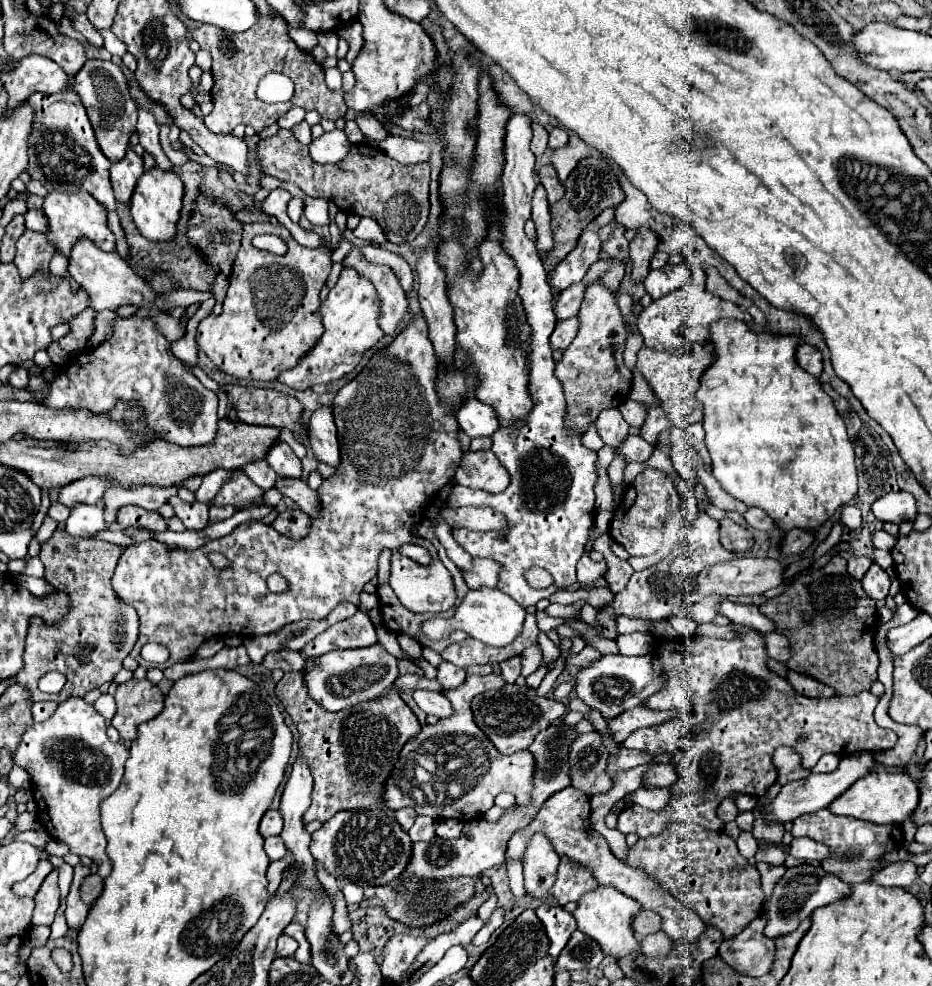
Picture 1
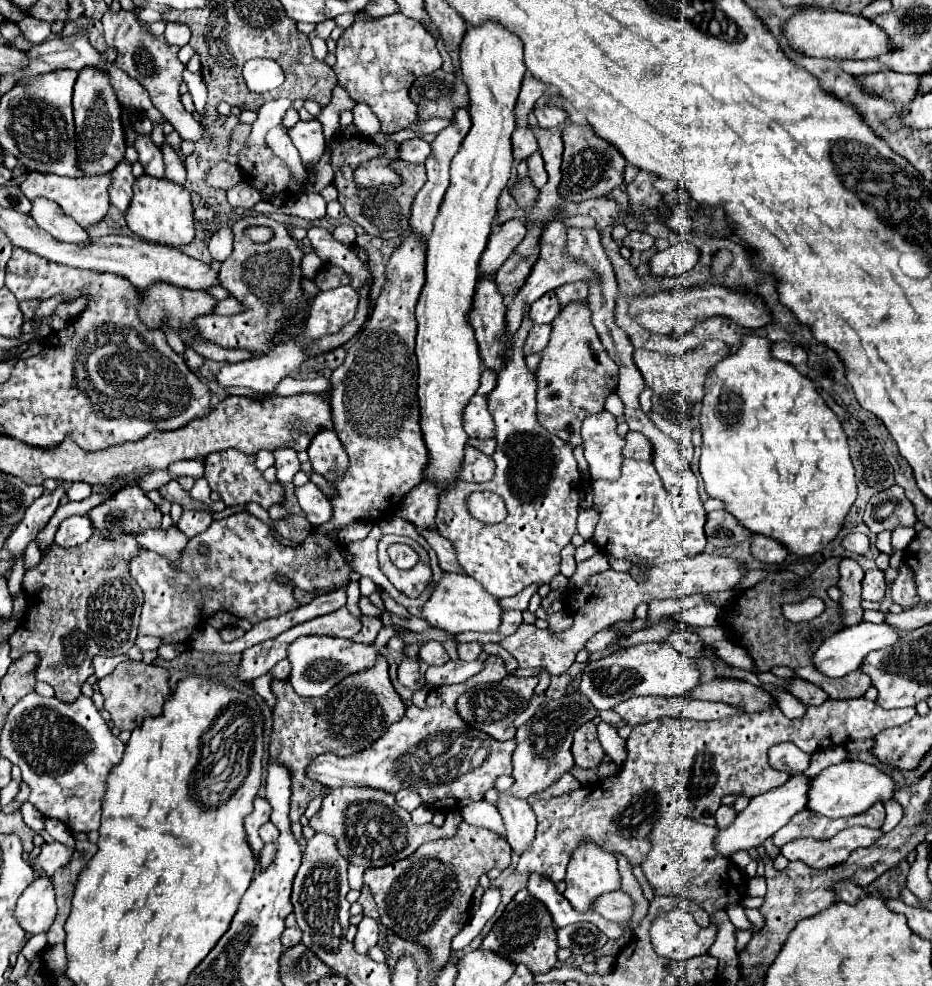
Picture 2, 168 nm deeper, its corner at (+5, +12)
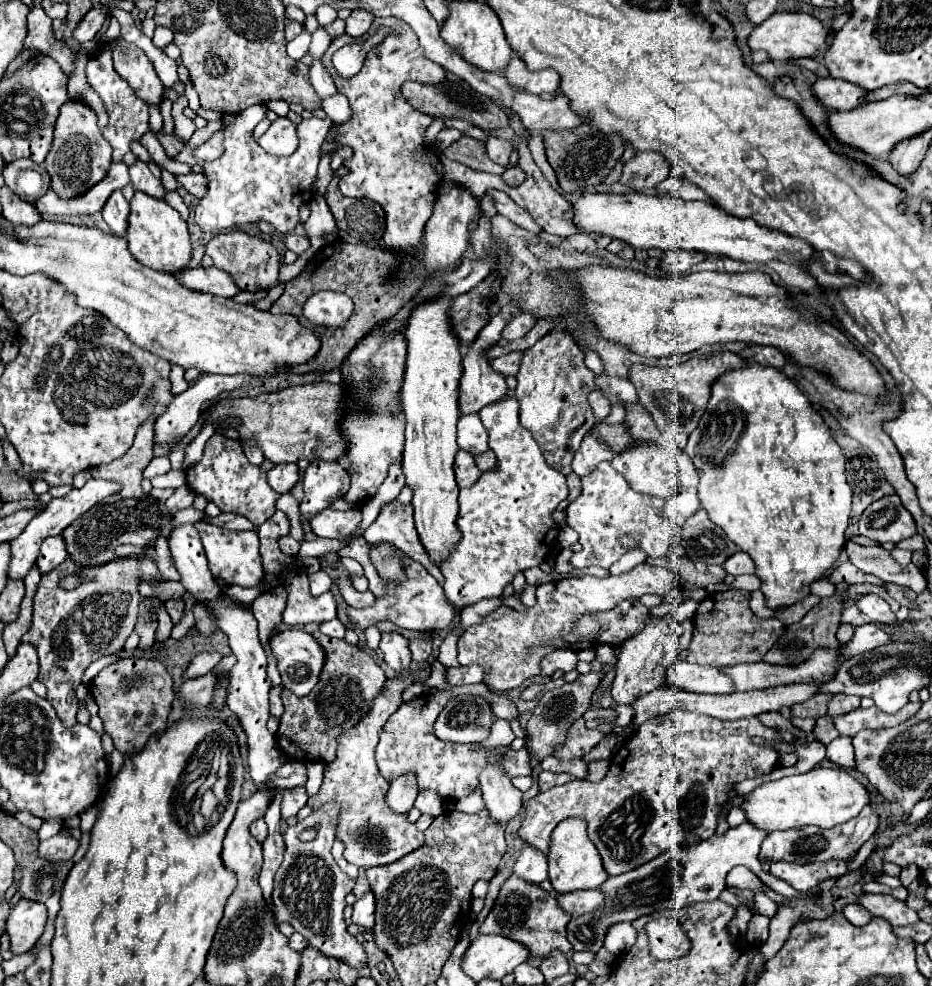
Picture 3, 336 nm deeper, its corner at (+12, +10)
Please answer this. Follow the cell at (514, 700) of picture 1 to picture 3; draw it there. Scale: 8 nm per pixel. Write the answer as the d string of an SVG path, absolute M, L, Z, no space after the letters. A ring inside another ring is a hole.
M458 696L440 712L434 732L440 740L482 742L490 736L496 714L482 696Z

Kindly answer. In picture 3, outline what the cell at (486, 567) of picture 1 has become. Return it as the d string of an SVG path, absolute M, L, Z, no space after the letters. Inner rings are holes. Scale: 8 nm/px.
M392 500L392 504L386 504L380 510L380 516L376 522L364 532L366 542L392 542L396 544L406 556L420 562L438 582L444 580L440 566L436 566L424 544L420 542L418 530L414 526L414 512L412 506L402 506L398 500Z

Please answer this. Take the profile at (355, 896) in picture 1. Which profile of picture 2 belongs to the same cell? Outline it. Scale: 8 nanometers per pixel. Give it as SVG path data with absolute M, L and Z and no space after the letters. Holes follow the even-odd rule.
M355 864L349 866L349 884L351 884L353 890L361 888L361 884L363 884L363 870L365 870L363 866L355 866Z

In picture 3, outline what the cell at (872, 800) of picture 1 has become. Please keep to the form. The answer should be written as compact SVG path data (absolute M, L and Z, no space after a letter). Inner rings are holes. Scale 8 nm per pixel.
M816 766L806 774L788 776L782 780L762 784L760 788L744 796L742 808L746 812L746 820L752 820L752 824L768 832L774 832L774 830L800 828L804 824L834 828L836 824L856 818L868 802L870 802L870 792L866 790L864 784L858 782L856 776L838 766L832 768Z

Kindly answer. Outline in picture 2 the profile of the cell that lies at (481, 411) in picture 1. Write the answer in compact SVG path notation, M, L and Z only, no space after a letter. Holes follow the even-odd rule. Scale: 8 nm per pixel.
M475 394L465 408L465 432L471 438L495 438L495 424L487 408L487 398Z

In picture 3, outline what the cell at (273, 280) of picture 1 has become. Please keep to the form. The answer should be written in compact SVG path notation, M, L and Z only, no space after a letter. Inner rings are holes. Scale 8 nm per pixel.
M244 230L222 232L222 234L216 234L206 244L206 254L214 260L214 266L228 272L232 276L232 280L236 282L236 286L244 292L260 292L260 290L268 292L278 282L280 254L262 236L254 236Z

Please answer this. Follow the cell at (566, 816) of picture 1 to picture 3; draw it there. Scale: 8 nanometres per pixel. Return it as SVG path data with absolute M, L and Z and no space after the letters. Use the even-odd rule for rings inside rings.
M542 770L540 776L538 776L538 788L540 788L540 792L546 792L546 790L550 790L554 786L562 786L570 780L574 780L570 774L556 774L556 772Z

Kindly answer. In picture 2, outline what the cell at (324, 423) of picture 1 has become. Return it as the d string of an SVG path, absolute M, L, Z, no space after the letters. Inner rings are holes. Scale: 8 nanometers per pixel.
M323 430L321 434L317 434L307 452L313 472L321 474L325 480L335 482L347 472L349 458L335 432Z

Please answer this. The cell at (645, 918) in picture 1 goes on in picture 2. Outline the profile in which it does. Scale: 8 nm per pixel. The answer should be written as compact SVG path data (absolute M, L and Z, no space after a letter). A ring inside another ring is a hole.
M615 890L611 894L601 894L601 898L595 900L593 910L597 914L601 914L603 918L607 918L607 920L627 922L631 918L631 914L633 914L633 902L625 892Z

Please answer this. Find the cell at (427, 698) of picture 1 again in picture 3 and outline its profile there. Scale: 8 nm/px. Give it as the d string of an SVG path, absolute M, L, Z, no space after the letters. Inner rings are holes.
M382 632L382 642L380 642L380 650L384 652L384 658L388 660L388 666L398 672L398 674L406 674L410 670L412 664L412 656L410 656L410 648L408 648L408 640L400 634L386 634Z

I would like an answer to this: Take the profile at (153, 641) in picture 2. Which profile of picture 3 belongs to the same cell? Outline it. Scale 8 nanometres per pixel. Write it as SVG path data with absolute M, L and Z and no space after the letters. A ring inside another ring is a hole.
M164 604L162 608L160 608L158 612L158 627L155 632L155 636L160 641L165 641L171 636L171 630L173 628L173 624L170 616L166 612Z

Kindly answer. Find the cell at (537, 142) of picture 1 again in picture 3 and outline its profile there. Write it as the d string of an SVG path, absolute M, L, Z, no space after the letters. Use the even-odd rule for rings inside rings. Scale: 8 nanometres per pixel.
M490 136L490 138L486 140L486 152L488 152L490 160L494 160L496 164L508 166L508 164L510 164L510 154L514 152L514 146L512 146L508 140Z

